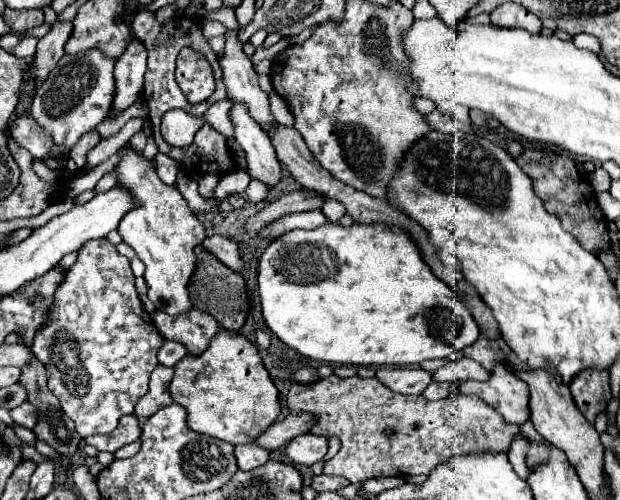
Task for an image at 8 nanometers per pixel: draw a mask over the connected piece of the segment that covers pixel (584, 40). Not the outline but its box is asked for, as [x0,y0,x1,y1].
[573,34,601,54]

